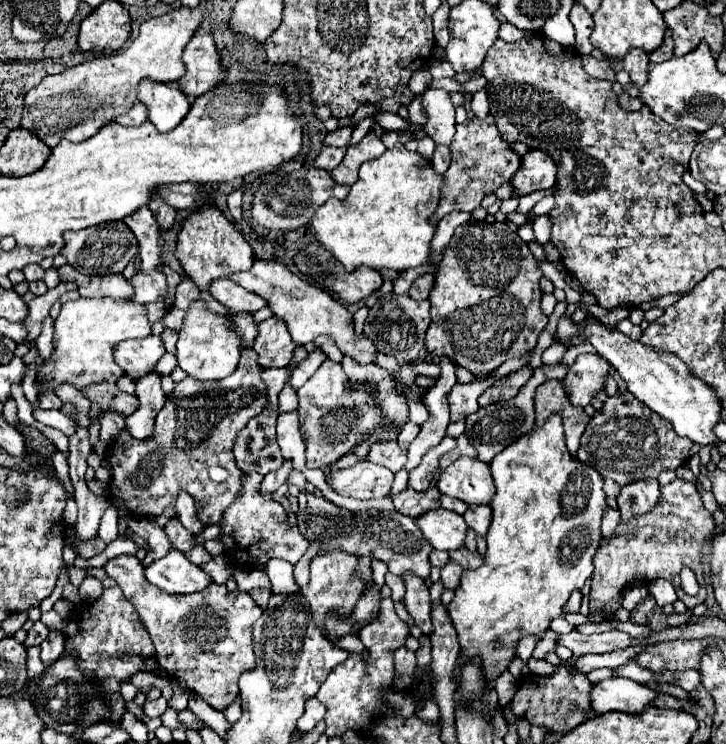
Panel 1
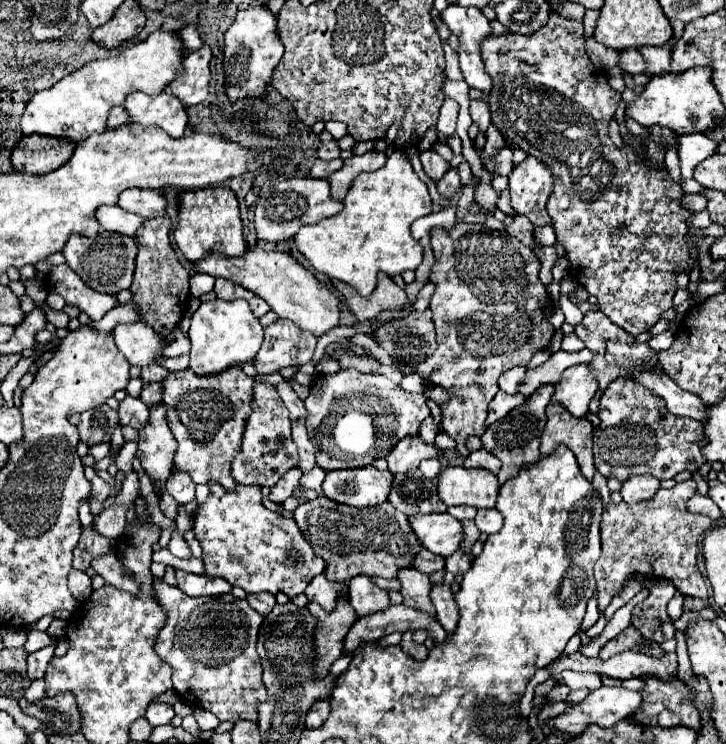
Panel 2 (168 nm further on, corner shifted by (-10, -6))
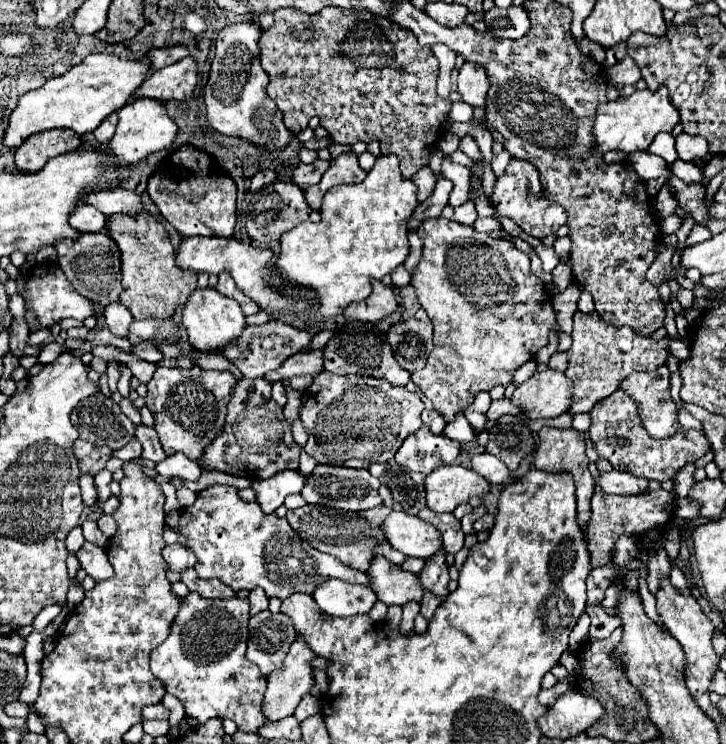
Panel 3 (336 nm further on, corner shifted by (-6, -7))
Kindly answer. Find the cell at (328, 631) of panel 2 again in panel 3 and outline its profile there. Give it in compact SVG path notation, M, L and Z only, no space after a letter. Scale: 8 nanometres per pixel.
M298 640L290 646L280 670L268 674L268 690L264 694L264 718L280 722L294 714L300 698L314 686L310 660L316 654Z

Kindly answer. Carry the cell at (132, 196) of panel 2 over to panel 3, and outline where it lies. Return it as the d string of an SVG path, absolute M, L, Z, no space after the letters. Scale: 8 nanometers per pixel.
M110 188L110 190L90 192L90 194L84 196L84 202L92 204L94 208L98 208L106 216L116 214L116 212L138 214L142 210L140 196L130 192L130 190L124 190L124 188Z

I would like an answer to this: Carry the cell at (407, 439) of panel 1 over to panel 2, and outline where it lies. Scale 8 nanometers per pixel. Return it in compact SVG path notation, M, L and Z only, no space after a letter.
M432 417L424 419L424 421L422 421L422 425L420 425L420 433L418 433L418 437L420 437L424 443L434 443L434 437L436 437L436 433L438 433L438 429L434 427L434 421L432 421Z

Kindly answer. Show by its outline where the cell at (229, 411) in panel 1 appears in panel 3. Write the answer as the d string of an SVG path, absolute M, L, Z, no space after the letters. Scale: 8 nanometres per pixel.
M158 366L152 380L148 382L148 396L146 396L146 408L154 416L154 430L158 432L160 444L166 452L166 456L184 452L190 460L196 460L202 456L204 448L212 442L212 438L218 436L218 432L224 428L226 418L226 404L232 394L232 386L236 384L236 378L232 372L218 372L218 370L202 370L200 366L194 366L190 370L186 368L168 368Z

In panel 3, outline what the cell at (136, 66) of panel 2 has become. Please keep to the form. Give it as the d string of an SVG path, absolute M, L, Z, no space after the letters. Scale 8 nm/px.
M92 54L86 56L74 70L68 70L62 78L52 78L46 86L28 92L20 98L18 108L9 118L9 126L5 131L3 143L14 150L28 136L52 130L52 128L72 128L78 134L86 134L96 130L108 114L122 108L128 98L136 92L136 88L144 82L148 74L148 60L122 60L114 54Z

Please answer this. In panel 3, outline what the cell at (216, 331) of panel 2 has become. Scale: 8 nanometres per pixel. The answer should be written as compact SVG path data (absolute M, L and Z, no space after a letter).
M196 288L182 310L182 324L188 330L190 342L202 352L214 352L218 346L240 336L242 328L246 326L246 316L242 314L240 306L232 300L216 292L214 288Z

